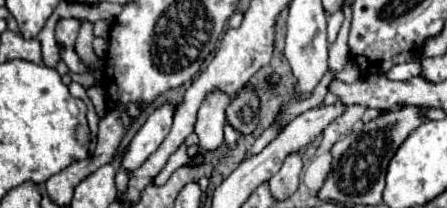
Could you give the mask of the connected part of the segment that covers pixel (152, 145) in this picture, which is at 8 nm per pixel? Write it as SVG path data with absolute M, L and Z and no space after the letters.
M164 104L146 118L146 122L136 132L136 136L132 138L132 142L128 144L122 156L124 170L128 172L138 170L150 158L150 154L158 150L158 146L162 144L162 140L172 128L172 116L174 116L174 106Z

